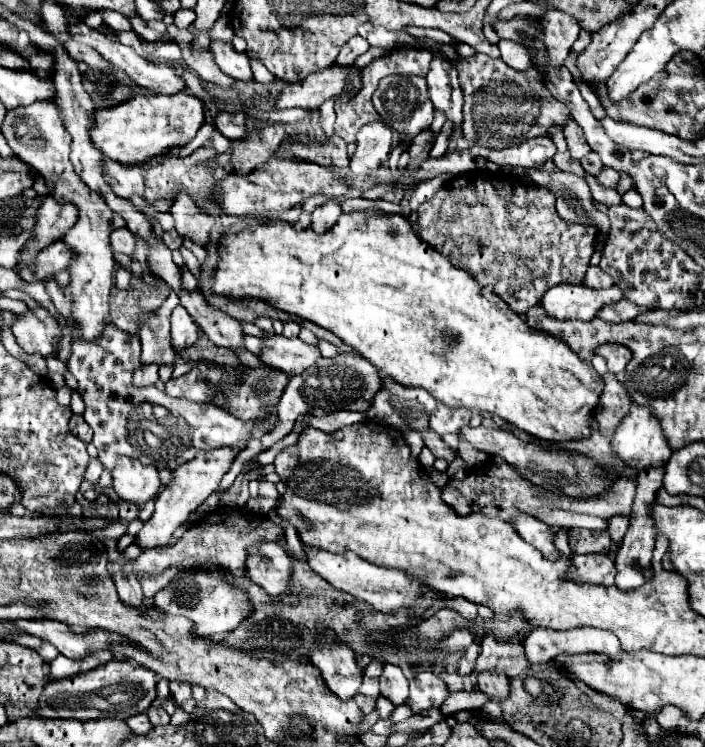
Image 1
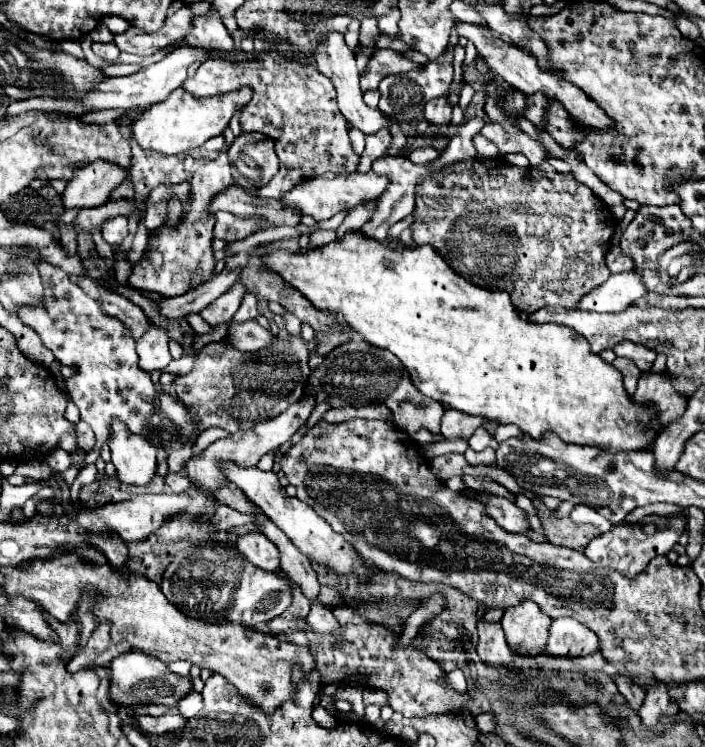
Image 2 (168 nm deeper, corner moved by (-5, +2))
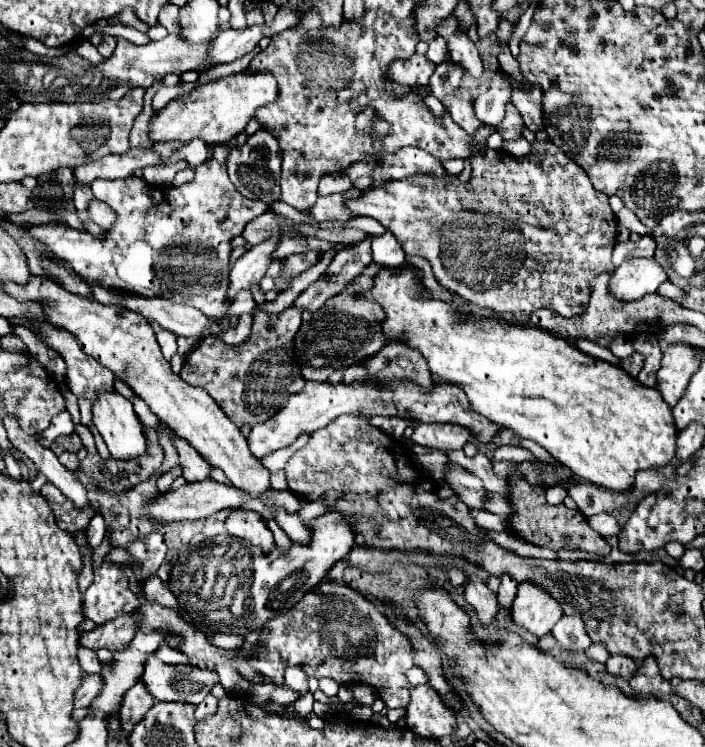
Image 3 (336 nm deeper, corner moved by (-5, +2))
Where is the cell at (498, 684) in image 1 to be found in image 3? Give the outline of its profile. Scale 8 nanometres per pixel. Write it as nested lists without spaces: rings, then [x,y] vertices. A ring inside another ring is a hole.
[[[477,578],[465,582],[463,588],[465,588],[465,600],[473,606],[479,622],[483,626],[491,626],[497,620],[497,610],[499,610],[495,594]]]

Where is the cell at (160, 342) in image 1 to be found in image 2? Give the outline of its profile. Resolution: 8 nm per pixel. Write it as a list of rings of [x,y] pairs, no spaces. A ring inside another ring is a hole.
[[[79,276],[77,278],[79,288],[89,294],[89,298],[95,298],[95,302],[101,304],[101,310],[105,310],[109,316],[121,320],[123,324],[127,324],[127,328],[133,332],[131,336],[137,340],[149,326],[149,318],[145,316],[145,312],[135,306],[133,302],[129,302],[127,298],[123,298],[121,294],[113,294],[107,292],[103,286],[99,286],[93,278],[89,276]]]

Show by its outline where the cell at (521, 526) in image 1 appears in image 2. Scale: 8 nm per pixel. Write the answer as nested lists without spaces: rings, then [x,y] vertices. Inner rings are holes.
[[[491,494],[485,506],[487,506],[487,516],[491,516],[505,530],[525,532],[529,528],[529,524],[523,518],[523,510],[519,510],[511,500]]]

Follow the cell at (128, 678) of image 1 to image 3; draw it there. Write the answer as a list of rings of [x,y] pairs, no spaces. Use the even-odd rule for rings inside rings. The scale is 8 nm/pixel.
[[[149,654],[139,682],[143,682],[147,692],[157,700],[199,704],[219,680],[213,670],[191,668],[189,664],[171,666],[163,664],[155,654]]]

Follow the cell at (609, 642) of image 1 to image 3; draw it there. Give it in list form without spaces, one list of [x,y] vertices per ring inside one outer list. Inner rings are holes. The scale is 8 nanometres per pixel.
[[[563,616],[555,628],[553,638],[559,642],[561,648],[573,650],[573,652],[585,652],[591,646],[591,638],[587,636],[583,622],[579,616]]]

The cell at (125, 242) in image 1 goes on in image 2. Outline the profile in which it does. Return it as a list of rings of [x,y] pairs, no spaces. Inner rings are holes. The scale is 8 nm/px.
[[[115,216],[111,220],[105,220],[101,224],[101,230],[103,230],[103,238],[111,246],[119,246],[123,242],[123,238],[127,236],[127,218],[125,216]]]

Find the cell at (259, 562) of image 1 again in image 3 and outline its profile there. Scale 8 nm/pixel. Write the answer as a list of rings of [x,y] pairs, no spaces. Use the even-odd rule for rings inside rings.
[[[243,508],[233,510],[225,522],[225,528],[231,536],[241,538],[253,546],[259,546],[263,550],[263,554],[269,554],[275,548],[271,532],[267,530],[259,512],[251,512],[251,510],[243,510]]]

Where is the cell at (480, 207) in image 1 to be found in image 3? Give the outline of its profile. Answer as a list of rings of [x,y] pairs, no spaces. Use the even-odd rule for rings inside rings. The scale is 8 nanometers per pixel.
[[[535,140],[531,154],[523,156],[523,158],[515,158],[505,152],[487,150],[485,154],[473,156],[469,162],[471,162],[471,180],[467,180],[467,182],[461,182],[455,174],[437,176],[437,174],[429,174],[429,172],[425,172],[425,174],[417,172],[417,174],[407,176],[403,180],[389,180],[381,186],[371,186],[367,190],[361,190],[357,198],[345,198],[343,204],[353,214],[369,216],[369,218],[375,218],[377,222],[381,222],[389,232],[395,234],[397,242],[403,246],[407,256],[415,256],[415,254],[423,256],[431,264],[437,282],[443,288],[447,288],[449,292],[453,292],[455,296],[463,298],[465,302],[471,302],[473,306],[479,306],[485,310],[495,310],[495,314],[499,314],[499,316],[511,314],[513,320],[519,324],[527,324],[529,316],[539,308],[555,310],[567,318],[583,314],[587,310],[587,304],[591,298],[591,280],[595,280],[603,272],[615,270],[615,266],[611,262],[611,252],[617,242],[617,220],[615,220],[615,214],[609,206],[607,194],[595,190],[591,186],[587,174],[583,174],[583,170],[579,170],[579,166],[575,166],[575,162],[571,162],[571,158],[567,158],[563,154],[563,150],[559,150],[553,142],[537,142]]]

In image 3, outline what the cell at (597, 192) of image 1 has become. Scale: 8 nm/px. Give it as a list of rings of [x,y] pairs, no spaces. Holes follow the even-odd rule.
[[[455,16],[447,18],[447,26],[443,26],[443,38],[451,46],[451,58],[457,66],[463,68],[465,74],[471,78],[479,78],[483,74],[483,62],[477,56],[475,44],[467,38],[467,34],[453,34],[455,32]]]

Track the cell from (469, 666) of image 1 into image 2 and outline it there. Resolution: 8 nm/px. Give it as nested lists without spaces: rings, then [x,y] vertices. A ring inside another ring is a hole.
[[[456,669],[450,673],[445,674],[446,682],[460,693],[467,691],[467,681],[464,673],[460,669]]]

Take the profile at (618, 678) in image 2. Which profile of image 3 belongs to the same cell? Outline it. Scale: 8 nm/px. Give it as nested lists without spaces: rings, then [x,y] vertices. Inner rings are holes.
[[[610,656],[605,663],[606,670],[609,674],[615,677],[622,677],[625,678],[626,680],[629,680],[632,678],[634,674],[634,666],[633,665],[628,665],[628,664],[635,664],[631,658],[627,656]],[[626,667],[631,667],[629,668],[629,676],[628,676],[628,670]]]

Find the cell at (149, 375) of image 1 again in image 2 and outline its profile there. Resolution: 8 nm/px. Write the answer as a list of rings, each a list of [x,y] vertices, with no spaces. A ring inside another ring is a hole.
[[[151,322],[149,330],[137,340],[137,354],[139,354],[139,366],[145,372],[163,370],[173,360],[169,354],[167,332]]]

